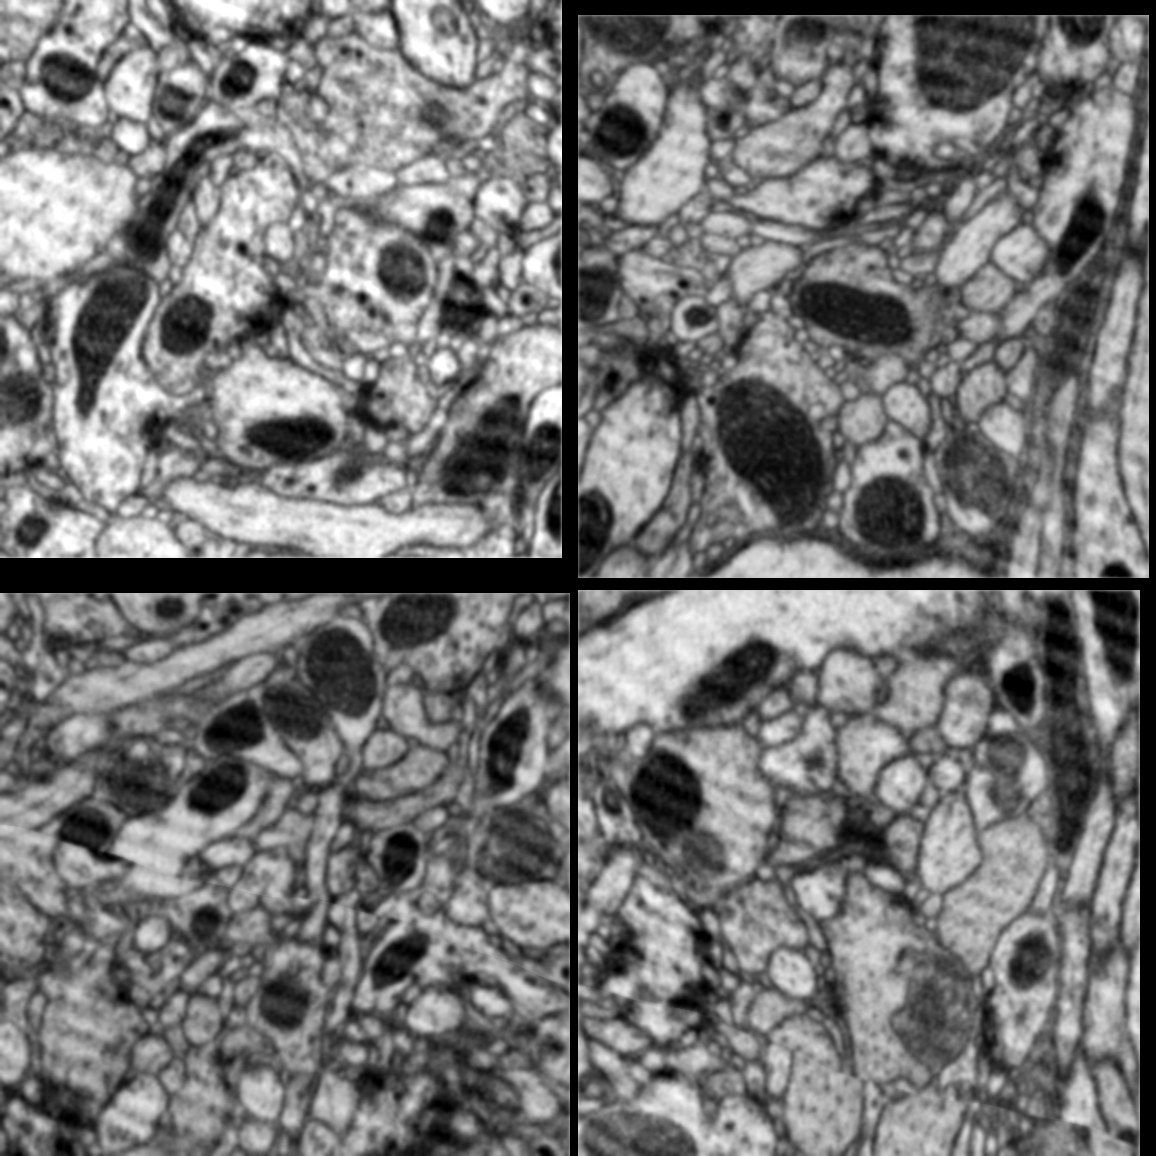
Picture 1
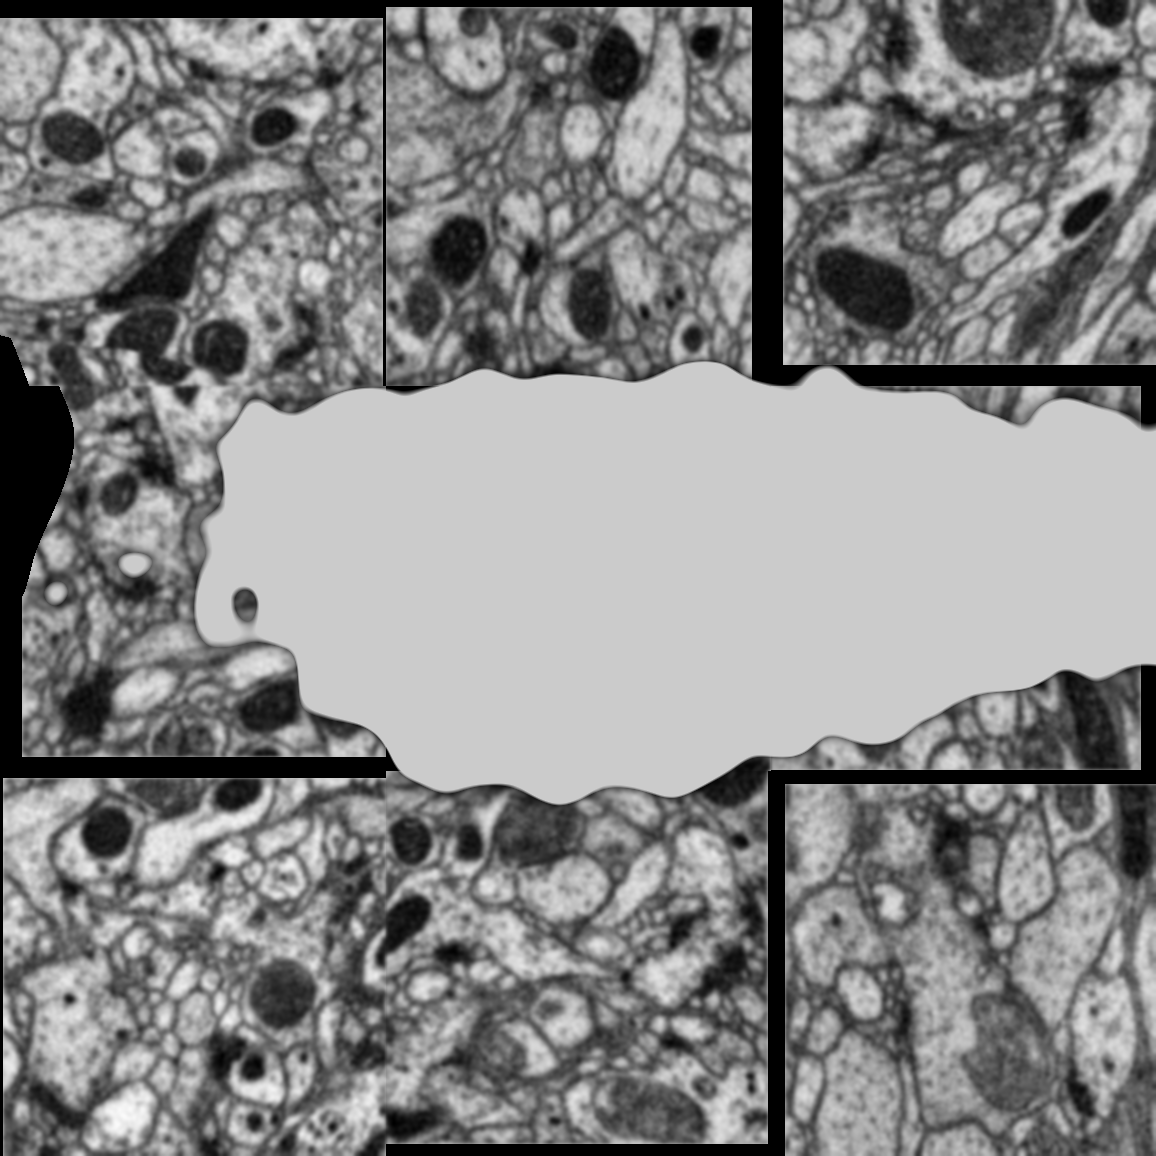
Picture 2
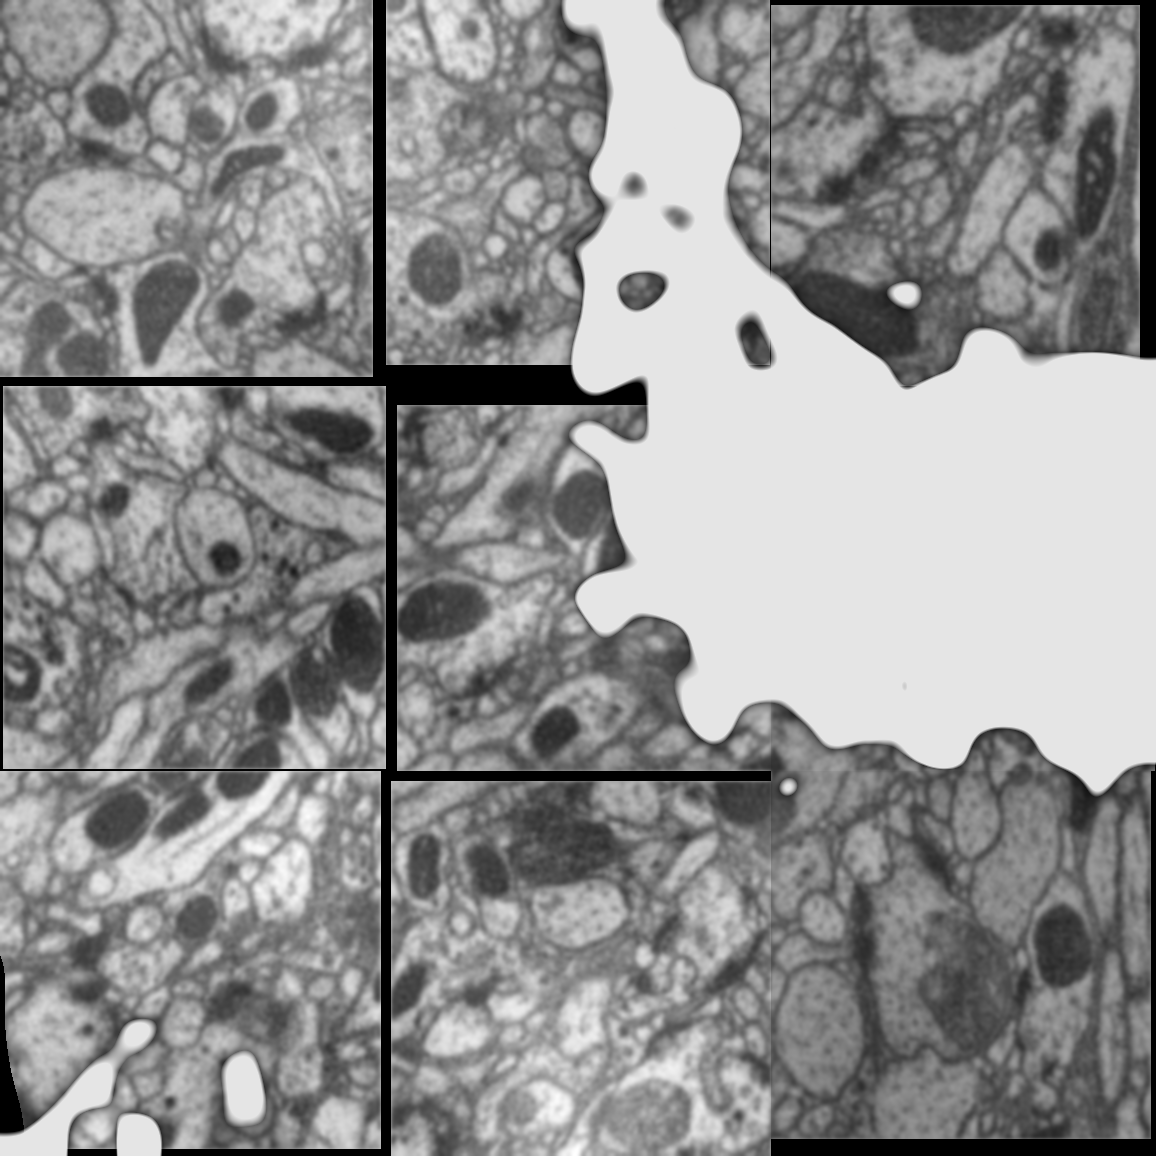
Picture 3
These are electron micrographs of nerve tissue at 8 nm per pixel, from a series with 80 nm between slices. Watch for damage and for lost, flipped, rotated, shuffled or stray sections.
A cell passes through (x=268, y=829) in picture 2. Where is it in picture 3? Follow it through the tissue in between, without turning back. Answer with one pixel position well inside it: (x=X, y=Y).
(x=314, y=817)

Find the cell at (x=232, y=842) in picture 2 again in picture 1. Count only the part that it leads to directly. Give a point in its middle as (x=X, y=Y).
(x=234, y=850)

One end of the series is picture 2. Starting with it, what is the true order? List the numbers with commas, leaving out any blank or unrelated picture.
2, 1, 3

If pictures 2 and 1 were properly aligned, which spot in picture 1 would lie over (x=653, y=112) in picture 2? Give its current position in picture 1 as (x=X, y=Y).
(x=664, y=177)

